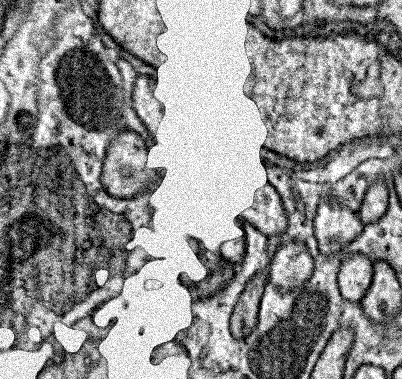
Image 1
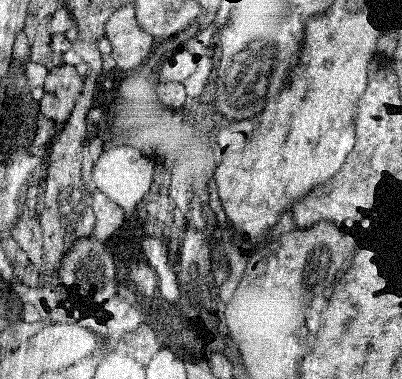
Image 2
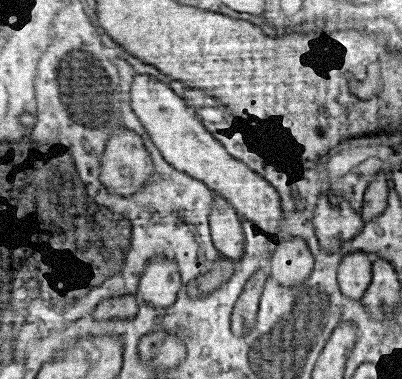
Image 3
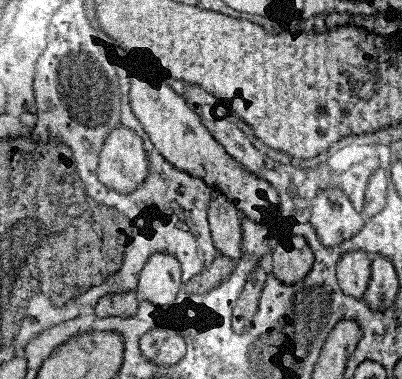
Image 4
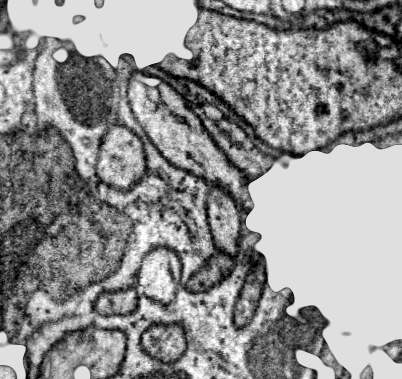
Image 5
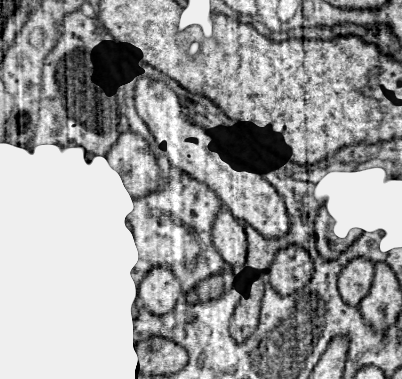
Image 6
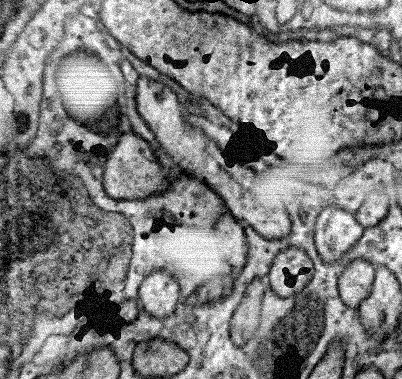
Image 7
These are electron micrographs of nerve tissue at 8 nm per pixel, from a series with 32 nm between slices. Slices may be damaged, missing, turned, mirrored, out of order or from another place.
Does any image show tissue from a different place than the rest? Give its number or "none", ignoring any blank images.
2

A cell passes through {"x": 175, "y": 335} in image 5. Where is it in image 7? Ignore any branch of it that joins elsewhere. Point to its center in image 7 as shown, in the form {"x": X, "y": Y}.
{"x": 153, "y": 359}

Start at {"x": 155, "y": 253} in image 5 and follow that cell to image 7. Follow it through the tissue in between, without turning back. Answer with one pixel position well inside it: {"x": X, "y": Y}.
{"x": 160, "y": 292}

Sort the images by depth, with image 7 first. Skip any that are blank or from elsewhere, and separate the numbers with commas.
7, 6, 1, 3, 4, 5

